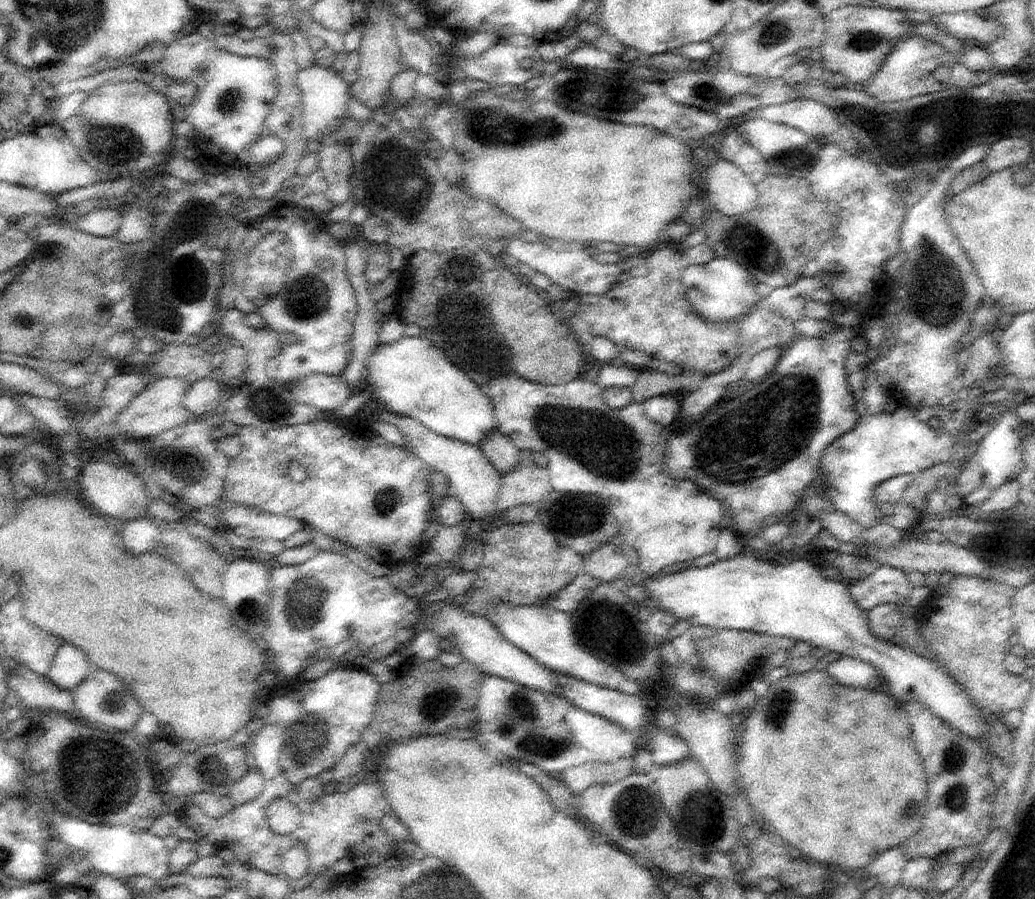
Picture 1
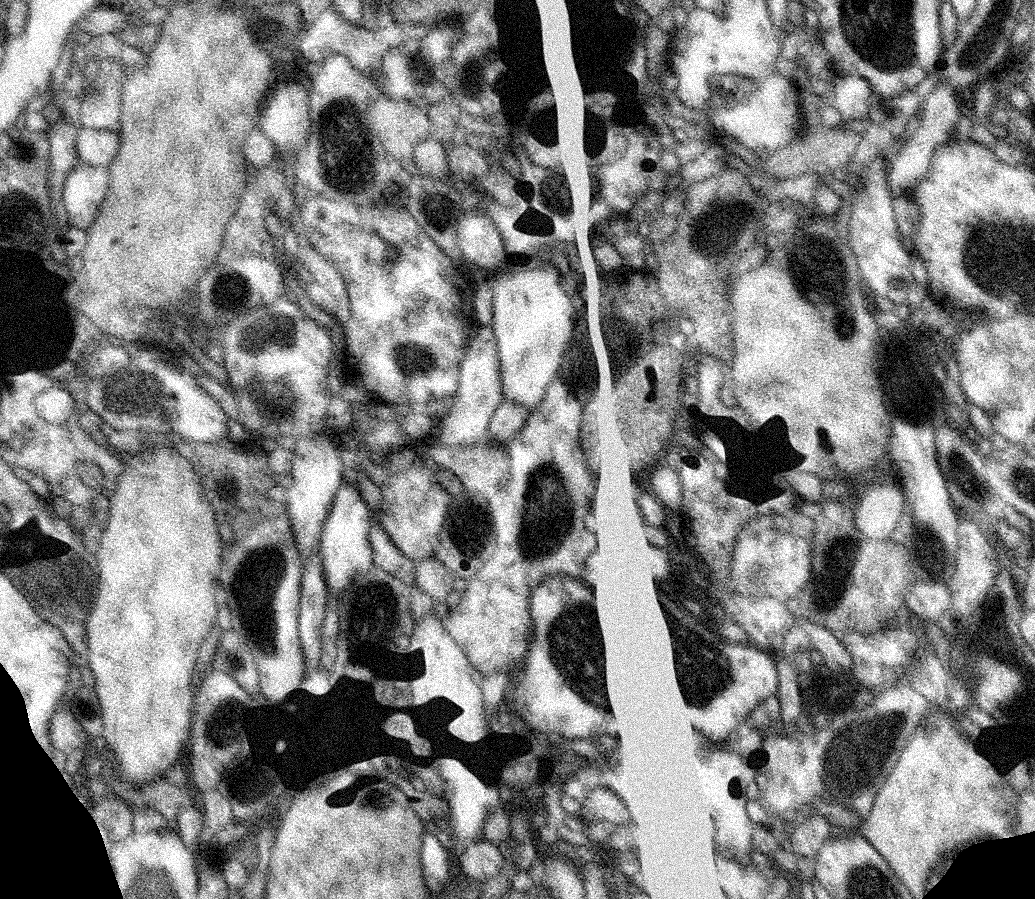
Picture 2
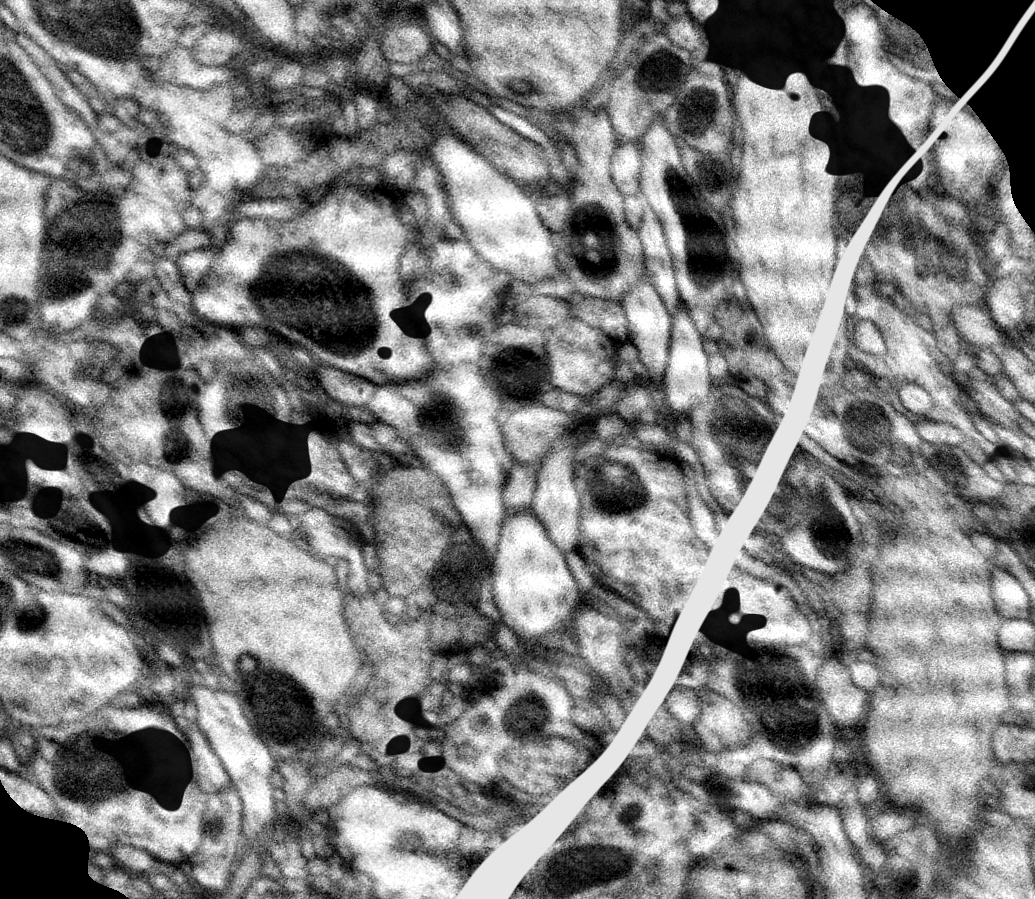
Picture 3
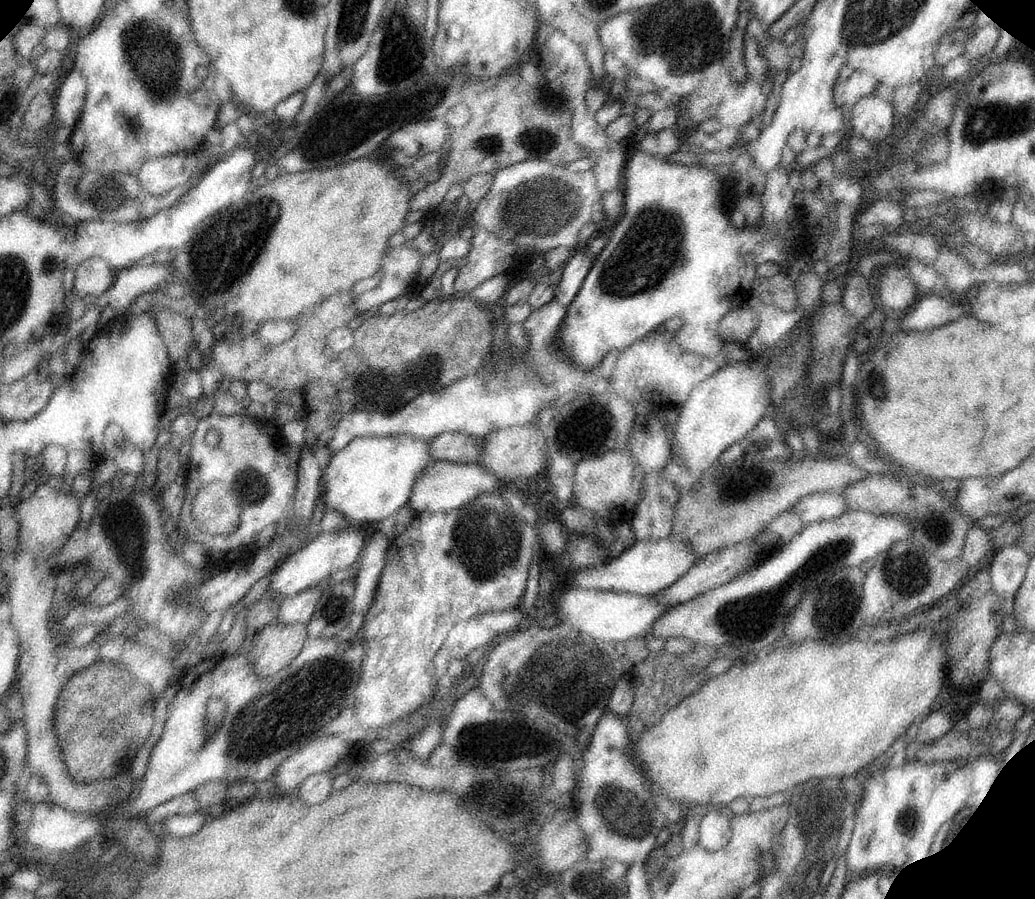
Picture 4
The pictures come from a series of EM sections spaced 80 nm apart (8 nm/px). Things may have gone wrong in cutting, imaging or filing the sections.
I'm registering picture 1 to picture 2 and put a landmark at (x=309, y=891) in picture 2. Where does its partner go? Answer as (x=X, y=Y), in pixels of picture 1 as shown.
(x=829, y=807)

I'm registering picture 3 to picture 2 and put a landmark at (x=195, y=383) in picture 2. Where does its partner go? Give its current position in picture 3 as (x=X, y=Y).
(x=823, y=448)

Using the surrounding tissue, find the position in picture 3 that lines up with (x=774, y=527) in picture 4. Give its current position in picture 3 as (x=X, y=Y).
(x=635, y=217)

